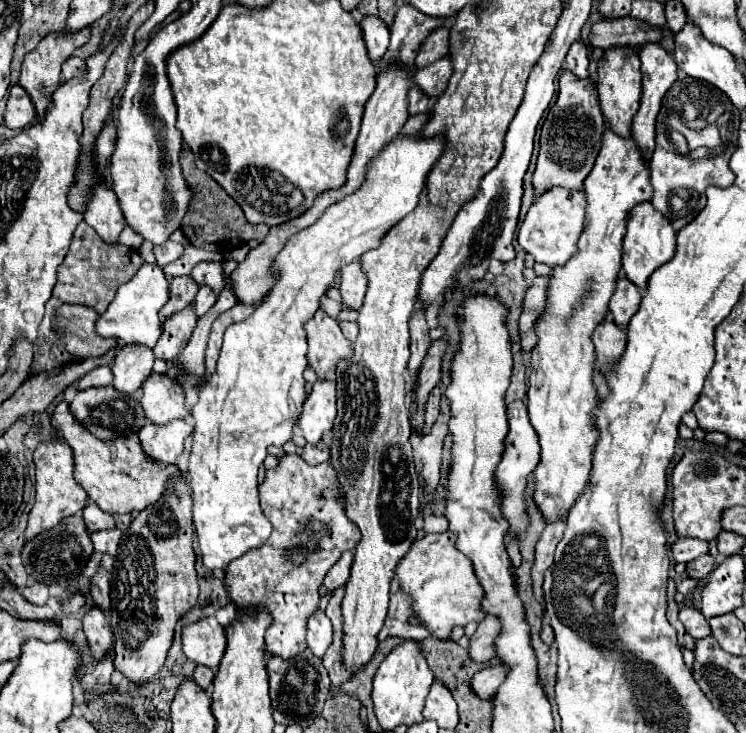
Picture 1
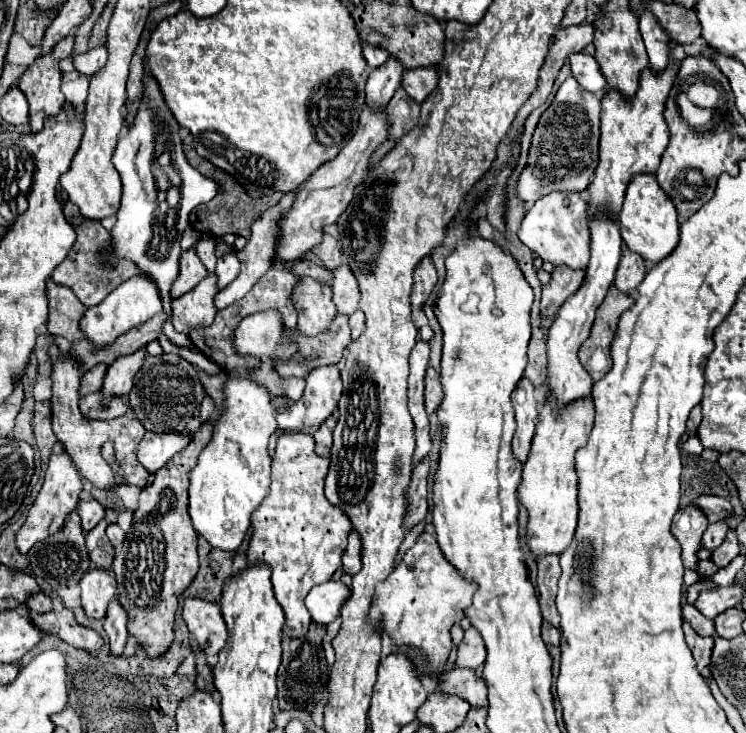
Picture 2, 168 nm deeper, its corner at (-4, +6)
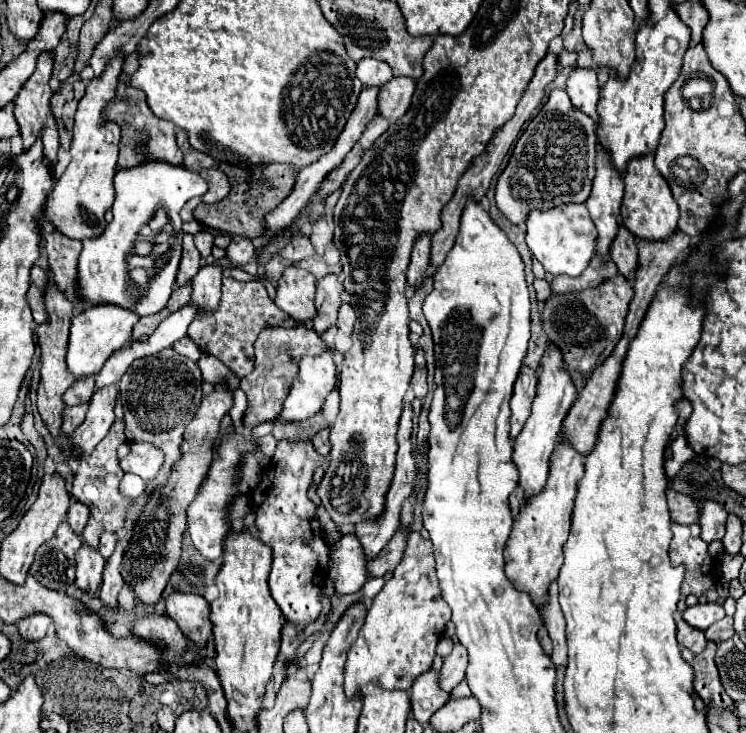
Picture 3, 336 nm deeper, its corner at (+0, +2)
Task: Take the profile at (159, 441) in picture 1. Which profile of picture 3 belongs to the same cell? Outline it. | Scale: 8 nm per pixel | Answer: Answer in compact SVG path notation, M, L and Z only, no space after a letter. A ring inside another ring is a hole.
M132 442L128 456L120 460L120 466L124 472L132 472L142 480L152 480L156 478L162 462L164 456L156 446L150 446L150 442Z

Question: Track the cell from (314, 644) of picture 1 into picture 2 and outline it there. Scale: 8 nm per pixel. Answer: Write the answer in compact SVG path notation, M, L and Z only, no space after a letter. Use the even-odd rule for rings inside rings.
M330 580L314 586L306 596L306 606L312 614L312 620L318 624L332 622L340 614L340 608L350 594L350 586L346 586L342 580Z

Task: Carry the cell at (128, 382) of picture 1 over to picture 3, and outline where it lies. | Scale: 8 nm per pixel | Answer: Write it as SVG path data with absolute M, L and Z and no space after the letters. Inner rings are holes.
M116 384L106 386L106 388L98 388L92 394L86 420L70 436L70 444L82 456L88 456L98 446L98 442L108 434L112 422L116 420L114 418L116 396L118 396L118 386Z

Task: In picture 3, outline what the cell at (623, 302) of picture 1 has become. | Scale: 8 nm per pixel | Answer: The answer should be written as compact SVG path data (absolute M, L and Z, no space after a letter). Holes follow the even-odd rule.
M622 226L618 230L618 236L612 242L610 256L622 276L632 278L636 274L636 270L638 270L638 260L636 260L638 258L638 244L636 244L636 238Z

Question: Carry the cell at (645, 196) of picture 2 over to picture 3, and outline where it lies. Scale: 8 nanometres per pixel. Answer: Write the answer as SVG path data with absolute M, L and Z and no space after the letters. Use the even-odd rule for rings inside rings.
M654 154L634 158L628 164L624 176L624 200L622 200L622 226L638 238L666 240L674 236L678 228L678 204L672 198L668 182L654 168Z

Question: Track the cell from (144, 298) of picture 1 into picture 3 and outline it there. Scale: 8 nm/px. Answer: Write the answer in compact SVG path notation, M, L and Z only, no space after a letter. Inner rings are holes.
M102 304L102 306L90 306L84 312L76 314L72 318L72 328L70 328L70 344L68 344L68 368L76 378L82 376L90 376L96 374L104 362L110 358L112 352L120 350L122 346L128 344L130 334L132 334L132 326L140 320L138 314L134 314L132 310L120 308L120 306L110 306L110 304Z

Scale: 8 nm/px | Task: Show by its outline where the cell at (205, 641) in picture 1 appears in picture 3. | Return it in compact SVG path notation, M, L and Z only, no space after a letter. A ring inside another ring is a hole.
M174 592L166 600L166 612L192 644L200 648L208 644L214 624L210 622L210 604L202 596Z

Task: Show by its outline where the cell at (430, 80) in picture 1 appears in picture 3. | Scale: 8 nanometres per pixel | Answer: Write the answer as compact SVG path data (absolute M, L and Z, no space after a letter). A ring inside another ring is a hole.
M392 78L386 82L378 96L378 114L388 120L398 120L406 114L410 106L410 98L414 94L416 80L414 78Z

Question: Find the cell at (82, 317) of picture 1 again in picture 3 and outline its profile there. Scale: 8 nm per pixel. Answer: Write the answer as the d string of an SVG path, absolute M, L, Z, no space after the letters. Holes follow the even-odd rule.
M32 266L32 282L30 282L30 290L28 290L28 302L30 302L36 324L46 322L46 318L48 318L46 304L44 304L46 286L48 286L48 274L40 266Z

